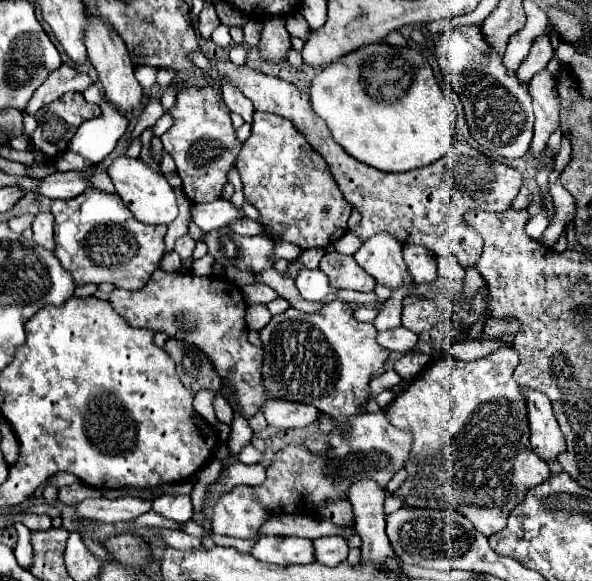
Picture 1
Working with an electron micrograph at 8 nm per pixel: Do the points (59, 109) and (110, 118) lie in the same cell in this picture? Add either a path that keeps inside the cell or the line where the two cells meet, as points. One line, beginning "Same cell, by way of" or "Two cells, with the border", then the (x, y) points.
Two cells, with the border (69, 149), (70, 140), (82, 125), (82, 122), (97, 118), (101, 114), (101, 108), (97, 104), (87, 102), (82, 93)

